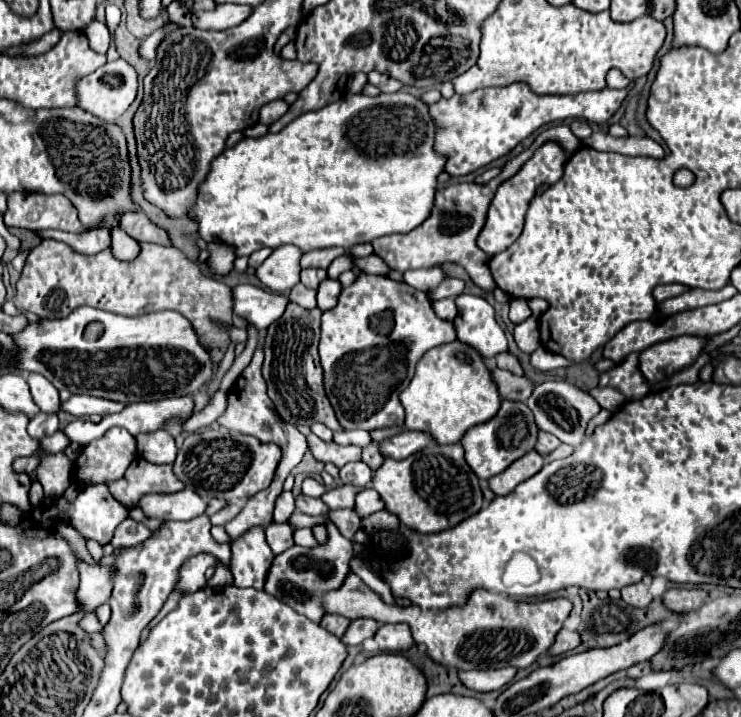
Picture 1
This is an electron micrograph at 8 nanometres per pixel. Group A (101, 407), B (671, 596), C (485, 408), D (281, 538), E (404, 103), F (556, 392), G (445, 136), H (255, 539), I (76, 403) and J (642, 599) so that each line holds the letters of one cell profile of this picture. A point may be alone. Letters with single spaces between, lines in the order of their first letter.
A I
B
C
D
E
F
G
H
J

